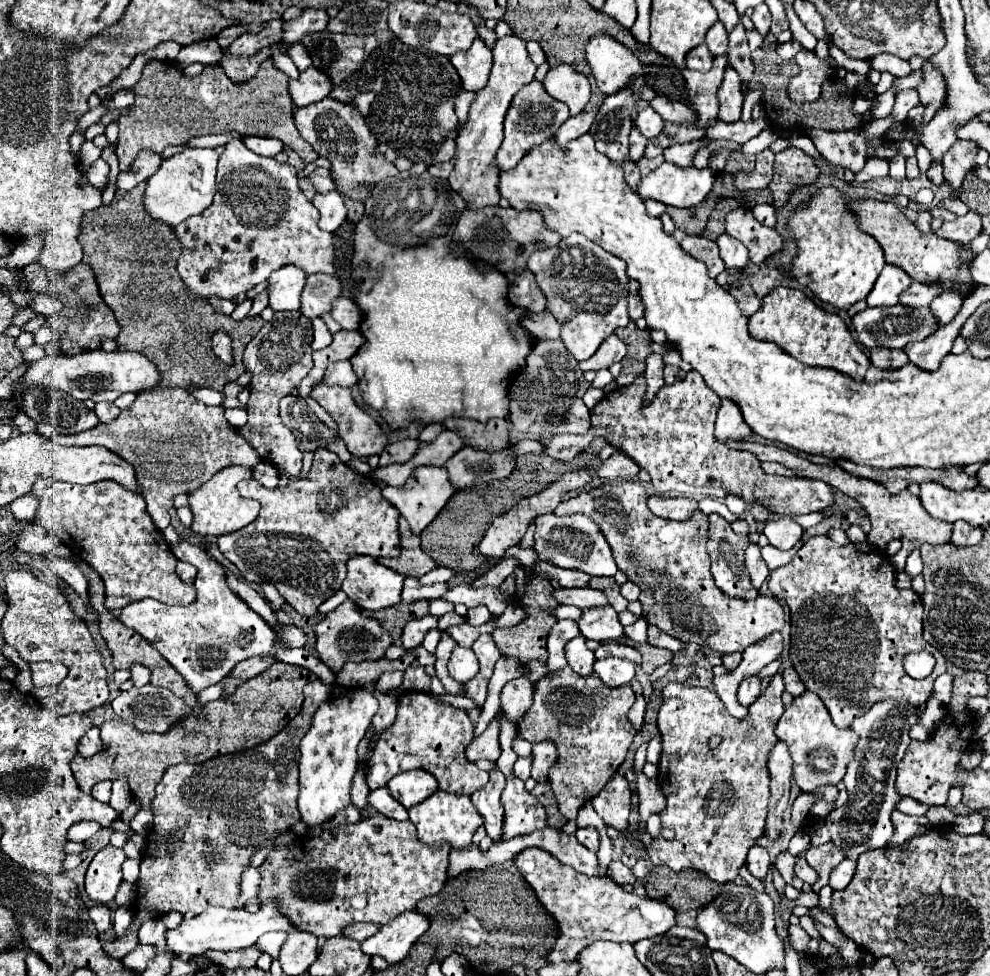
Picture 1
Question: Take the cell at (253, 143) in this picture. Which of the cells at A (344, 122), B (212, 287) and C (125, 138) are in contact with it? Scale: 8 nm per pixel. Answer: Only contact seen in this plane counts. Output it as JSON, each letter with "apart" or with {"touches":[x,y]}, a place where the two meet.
{"A":"apart","B":{"touches":[254,151]},"C":{"touches":[265,137]}}

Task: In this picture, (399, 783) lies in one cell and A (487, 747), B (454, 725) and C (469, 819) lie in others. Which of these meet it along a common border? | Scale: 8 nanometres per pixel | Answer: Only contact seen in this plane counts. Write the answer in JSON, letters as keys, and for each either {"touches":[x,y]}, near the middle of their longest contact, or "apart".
{"A":"apart","B":{"touches":[414,769]},"C":{"touches":[424,799]}}

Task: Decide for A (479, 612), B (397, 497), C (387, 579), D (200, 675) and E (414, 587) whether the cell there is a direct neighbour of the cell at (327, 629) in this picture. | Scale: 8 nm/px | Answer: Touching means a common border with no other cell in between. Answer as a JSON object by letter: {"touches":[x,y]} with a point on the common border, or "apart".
{"A":"apart","B":"apart","C":{"touches":[354,602]},"D":{"touches":[326,665]},"E":"apart"}

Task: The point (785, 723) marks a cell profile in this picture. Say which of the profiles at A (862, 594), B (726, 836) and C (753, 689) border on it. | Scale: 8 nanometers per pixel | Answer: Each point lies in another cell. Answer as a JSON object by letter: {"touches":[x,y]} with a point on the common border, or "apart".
{"A":{"touches":[826,708]},"B":{"touches":[775,724]},"C":"apart"}

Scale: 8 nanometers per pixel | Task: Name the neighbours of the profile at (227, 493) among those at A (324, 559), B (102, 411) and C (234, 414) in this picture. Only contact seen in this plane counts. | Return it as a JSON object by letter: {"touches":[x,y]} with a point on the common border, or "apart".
{"A":{"touches":[248,498]},"B":"apart","C":"apart"}

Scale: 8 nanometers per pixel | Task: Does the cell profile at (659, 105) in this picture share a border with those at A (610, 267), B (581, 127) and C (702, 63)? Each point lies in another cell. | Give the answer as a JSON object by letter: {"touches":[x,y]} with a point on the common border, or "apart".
{"A":"apart","B":"apart","C":"apart"}

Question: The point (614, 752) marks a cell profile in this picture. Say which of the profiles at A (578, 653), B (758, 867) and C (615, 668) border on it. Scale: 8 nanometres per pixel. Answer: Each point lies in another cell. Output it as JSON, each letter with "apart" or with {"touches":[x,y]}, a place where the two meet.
{"A":{"touches":[578,673]},"B":"apart","C":{"touches":[609,685]}}

